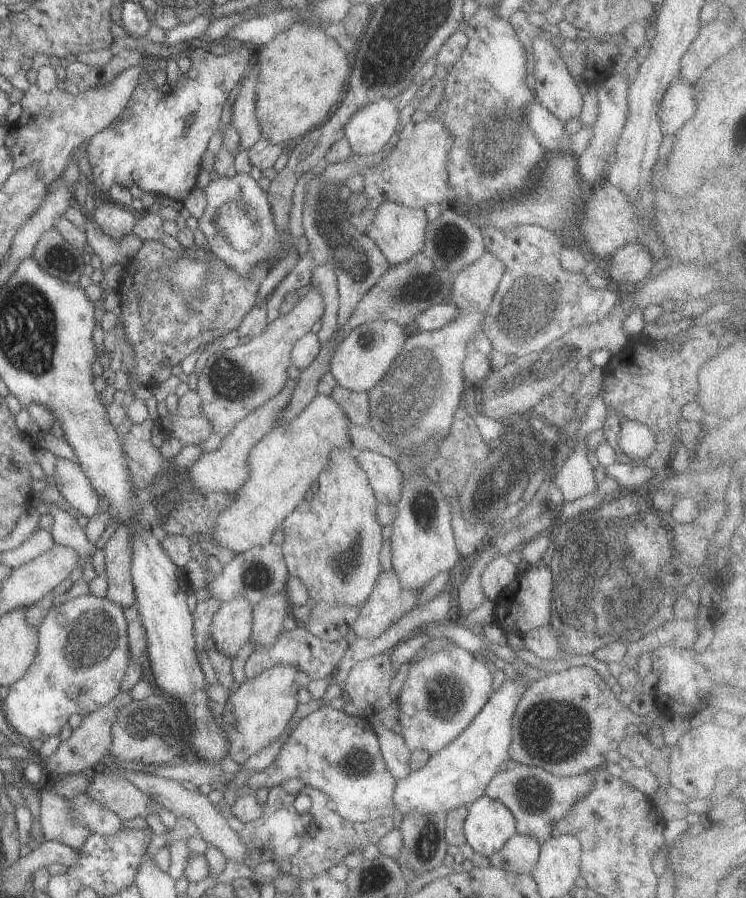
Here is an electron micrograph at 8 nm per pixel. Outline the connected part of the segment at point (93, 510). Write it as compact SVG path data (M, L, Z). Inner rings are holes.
M55 457L54 465L55 470L52 474L54 486L59 494L69 502L69 506L75 508L78 514L85 518L91 518L93 514L97 514L99 496L90 487L91 483L77 462Z

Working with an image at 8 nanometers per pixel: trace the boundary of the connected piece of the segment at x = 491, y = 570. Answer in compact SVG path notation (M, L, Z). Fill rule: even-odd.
M499 555L490 560L480 572L481 590L486 598L495 601L500 590L503 590L517 573L517 567L509 562L506 555Z

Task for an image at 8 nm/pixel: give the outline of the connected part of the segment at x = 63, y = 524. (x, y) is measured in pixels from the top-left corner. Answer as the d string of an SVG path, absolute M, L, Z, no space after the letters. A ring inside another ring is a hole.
M50 503L48 513L53 518L48 533L52 536L55 544L72 548L79 557L89 560L95 552L94 544L83 533L83 527L77 524L67 511L58 508L59 505Z

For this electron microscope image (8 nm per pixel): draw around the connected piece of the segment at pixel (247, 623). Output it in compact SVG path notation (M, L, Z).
M240 596L220 604L208 626L219 654L233 658L237 650L248 642L253 617L252 607Z

